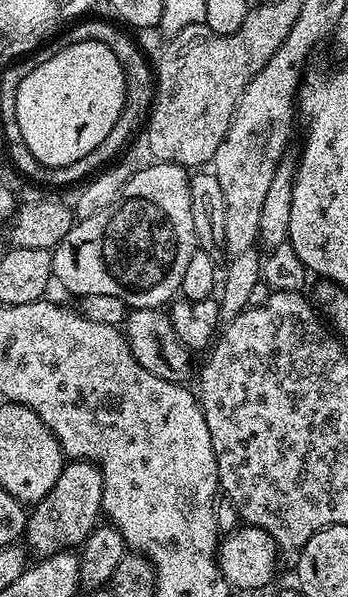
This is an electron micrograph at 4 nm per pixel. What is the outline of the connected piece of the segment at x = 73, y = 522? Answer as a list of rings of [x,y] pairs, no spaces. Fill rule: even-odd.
[[[68,461],[63,467],[61,476],[57,476],[57,484],[53,484],[53,488],[49,488],[46,496],[41,501],[34,503],[30,510],[31,515],[27,518],[27,542],[25,541],[25,546],[32,555],[34,555],[33,553],[39,554],[35,556],[62,554],[82,547],[83,541],[95,531],[95,527],[103,514],[103,477],[101,472],[92,462]]]

